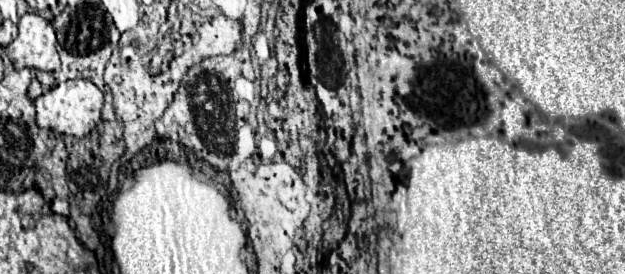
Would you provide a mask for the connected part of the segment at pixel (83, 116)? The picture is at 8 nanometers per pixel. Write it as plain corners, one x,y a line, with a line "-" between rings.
68,80
68,82
62,82
60,86
52,88
50,92
38,96
34,100
34,104
36,104
36,122
40,128
52,128
52,130
58,130
60,134
84,138
102,120
100,112
102,112
102,104
104,104
104,94
98,86
94,86
88,80

